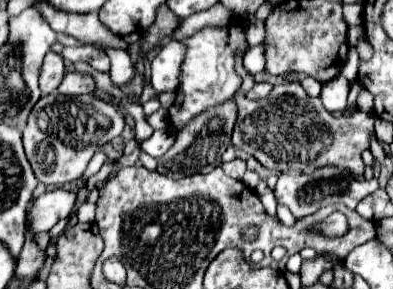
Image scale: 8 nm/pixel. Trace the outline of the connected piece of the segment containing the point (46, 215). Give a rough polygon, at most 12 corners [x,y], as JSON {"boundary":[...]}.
{"boundary":[[76,193],[40,195],[28,213],[36,233],[50,231],[72,213]]}

